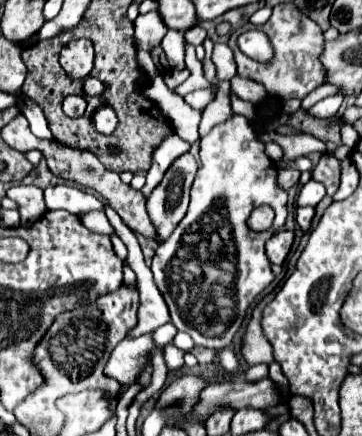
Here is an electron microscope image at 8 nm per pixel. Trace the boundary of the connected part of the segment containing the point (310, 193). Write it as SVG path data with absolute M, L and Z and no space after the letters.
M310 179L306 185L302 185L300 193L298 193L298 205L300 207L316 207L322 199L326 197L326 187L314 179Z

